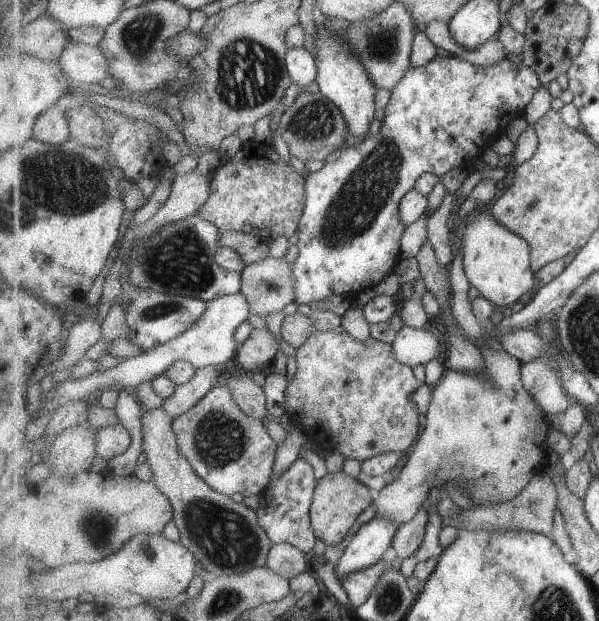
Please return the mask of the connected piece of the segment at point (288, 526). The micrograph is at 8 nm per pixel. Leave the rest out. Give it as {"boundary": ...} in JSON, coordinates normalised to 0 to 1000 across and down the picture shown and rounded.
{"boundary":[[[501,736],[471,765],[451,773],[447,784],[434,794],[427,818],[432,841],[456,876],[487,876],[519,895],[521,884],[531,874],[519,839],[521,810],[531,778],[521,746]]]}

